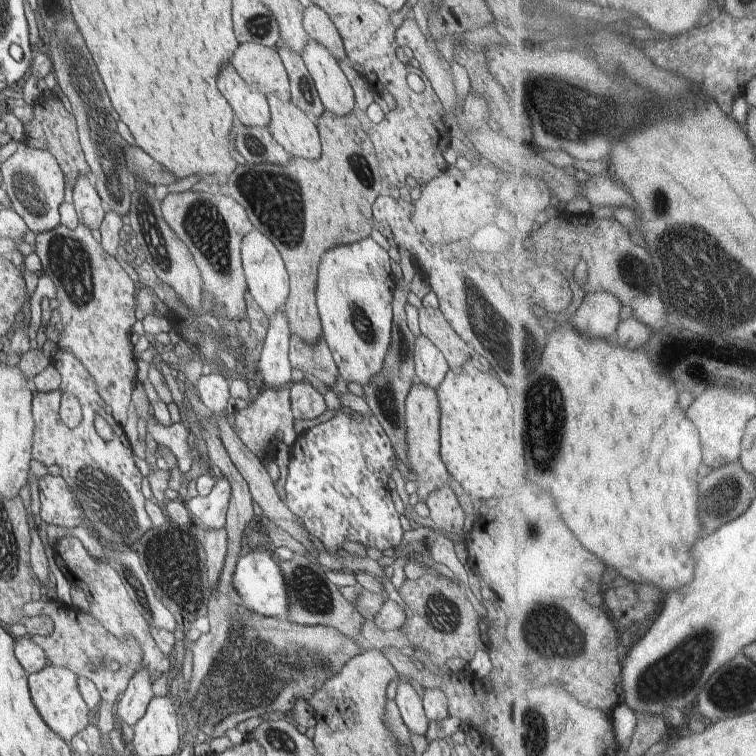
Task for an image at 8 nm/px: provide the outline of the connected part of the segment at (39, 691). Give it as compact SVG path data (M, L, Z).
M49 662L42 670L36 674L29 674L27 677L32 702L38 714L42 716L42 720L54 734L69 744L78 732L89 725L90 710L78 691L77 676L71 670L62 668L60 664Z

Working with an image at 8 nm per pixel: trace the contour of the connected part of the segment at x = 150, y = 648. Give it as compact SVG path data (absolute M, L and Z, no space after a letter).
M68 533L59 536L57 550L51 554L52 562L60 567L63 575L70 583L80 586L90 603L89 614L94 616L105 628L118 638L126 639L126 636L134 636L136 642L142 648L142 666L139 670L148 670L150 678L155 681L164 672L172 671L173 659L160 651L150 633L148 621L142 616L136 603L130 598L128 590L122 586L120 576L116 570L102 559L95 559L88 554L82 542L77 537Z

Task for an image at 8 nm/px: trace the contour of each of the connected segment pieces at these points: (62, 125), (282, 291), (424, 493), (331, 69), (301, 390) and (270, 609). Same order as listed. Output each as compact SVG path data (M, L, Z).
M53 92L40 97L35 105L32 122L29 120L22 121L26 144L32 146L32 148L42 148L50 152L56 158L56 162L60 165L66 180L70 182L70 186L74 186L77 177L91 176L90 167L86 163L86 159L84 159L82 147L80 141L78 141L78 128L76 127L74 115L64 108L60 99Z
M252 230L242 238L240 246L241 262L245 274L248 295L262 308L264 314L270 316L285 306L289 295L288 270L278 252L278 248L258 230Z
M414 382L406 397L406 446L408 463L406 465L416 475L418 498L424 501L436 488L446 485L450 473L440 456L440 402L437 388L428 388L420 382Z
M309 38L302 50L301 60L310 73L325 110L340 117L352 113L357 106L354 92L332 52L314 38Z
M308 381L295 382L290 389L291 409L296 420L312 420L324 413L324 397Z
M270 546L245 550L236 563L232 584L244 605L254 613L265 617L284 619L288 616L288 608L290 608L288 592L286 592L286 584L284 584L280 566L276 564L271 555Z

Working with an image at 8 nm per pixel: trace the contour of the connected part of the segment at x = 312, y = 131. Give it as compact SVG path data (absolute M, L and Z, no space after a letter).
M277 95L267 96L271 120L267 126L272 138L291 155L320 158L321 138L317 126L291 100L282 102Z

